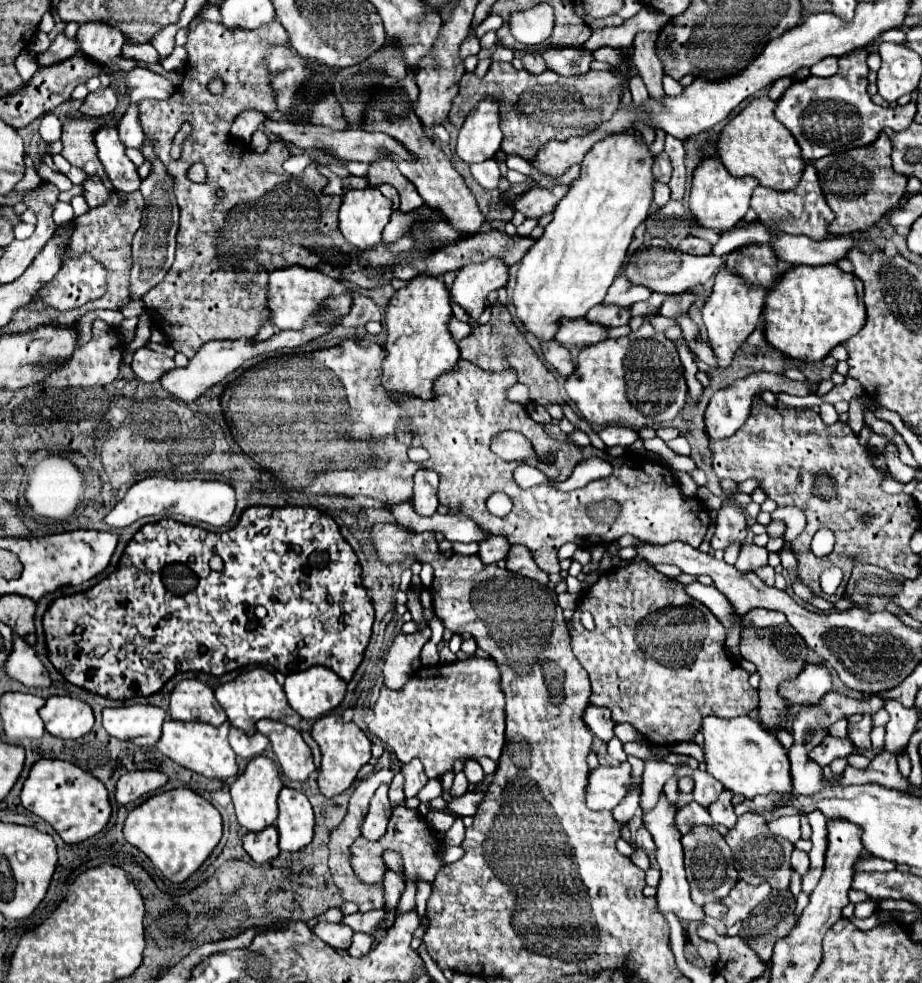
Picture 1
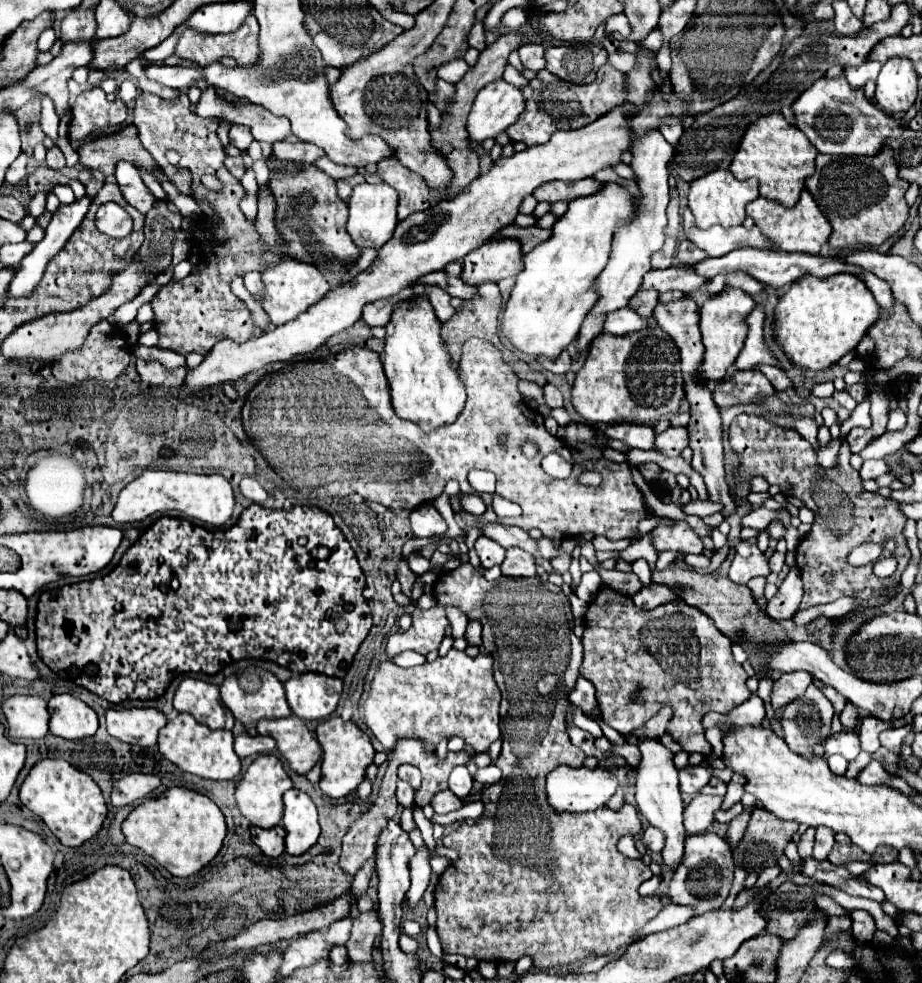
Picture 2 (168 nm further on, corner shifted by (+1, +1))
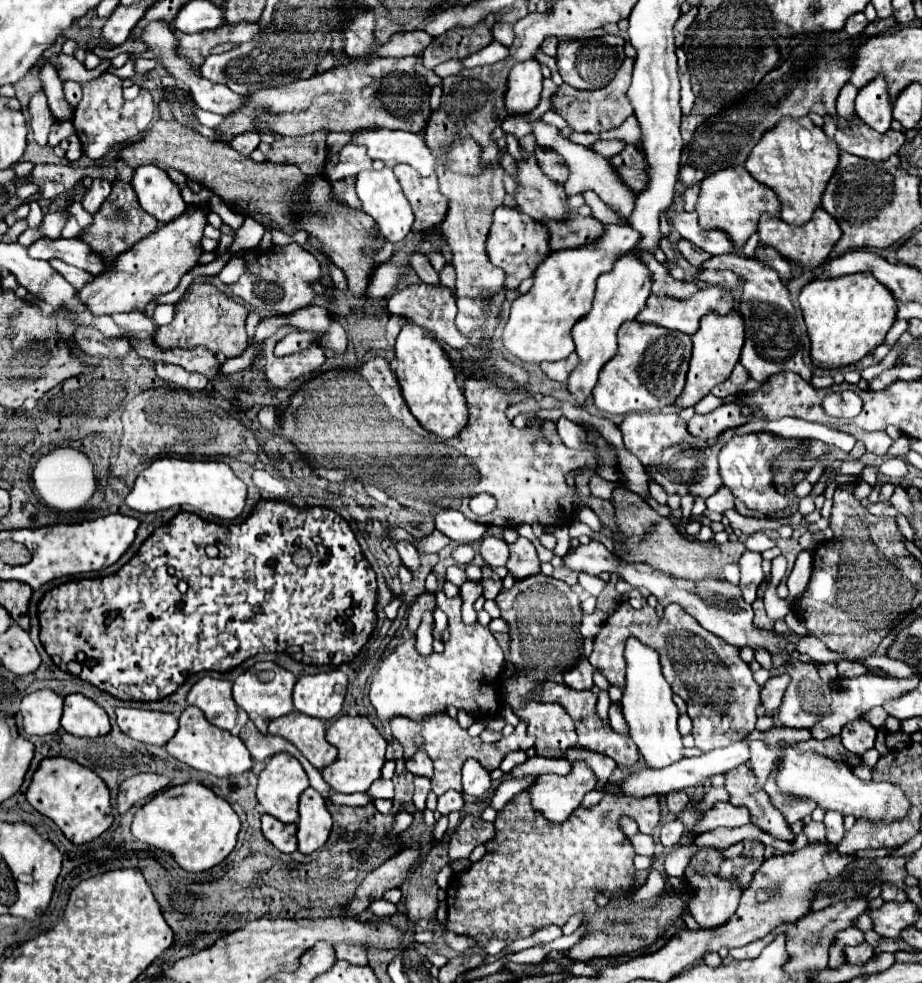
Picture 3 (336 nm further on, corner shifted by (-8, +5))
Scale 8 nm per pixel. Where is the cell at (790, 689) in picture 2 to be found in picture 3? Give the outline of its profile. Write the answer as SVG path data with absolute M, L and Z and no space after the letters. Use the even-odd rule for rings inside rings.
M782 674L782 676L770 678L762 686L762 706L766 708L766 712L778 710L778 706L782 702L782 696L784 696L784 692L788 688L788 684L790 684L790 676L788 674Z

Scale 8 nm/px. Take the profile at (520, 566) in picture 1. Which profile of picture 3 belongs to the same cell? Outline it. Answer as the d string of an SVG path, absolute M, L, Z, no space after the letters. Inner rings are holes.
M518 538L514 544L510 544L510 562L506 564L506 568L512 572L516 580L538 574L540 560L538 560L534 544L526 538Z

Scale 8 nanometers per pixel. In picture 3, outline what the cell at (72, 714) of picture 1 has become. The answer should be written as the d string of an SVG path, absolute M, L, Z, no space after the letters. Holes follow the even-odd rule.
M70 694L64 698L62 728L72 736L104 736L110 732L110 720L104 708L84 694Z

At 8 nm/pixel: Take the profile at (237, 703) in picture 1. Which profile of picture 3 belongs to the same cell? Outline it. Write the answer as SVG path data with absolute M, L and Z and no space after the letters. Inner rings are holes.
M256 662L252 668L248 668L246 672L242 672L236 680L234 680L234 702L246 710L246 714L250 716L250 720L256 724L256 728L262 734L268 734L268 724L270 720L278 718L278 716L286 716L294 710L292 706L292 688L294 688L296 676L284 668L280 668L274 662Z

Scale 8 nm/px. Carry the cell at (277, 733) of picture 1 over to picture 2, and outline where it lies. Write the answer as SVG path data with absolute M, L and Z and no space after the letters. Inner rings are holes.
M279 718L279 720L261 720L257 732L277 740L279 754L287 760L289 768L297 774L307 774L323 756L323 750L315 736L307 730L301 718Z

